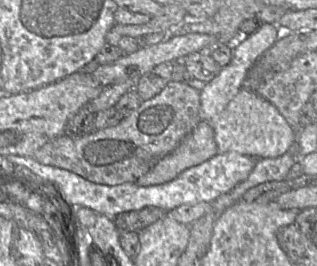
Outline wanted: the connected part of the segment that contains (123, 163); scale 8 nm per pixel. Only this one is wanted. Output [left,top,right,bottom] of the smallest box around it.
[32,81,200,186]

